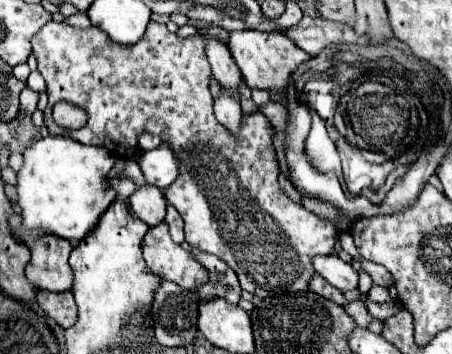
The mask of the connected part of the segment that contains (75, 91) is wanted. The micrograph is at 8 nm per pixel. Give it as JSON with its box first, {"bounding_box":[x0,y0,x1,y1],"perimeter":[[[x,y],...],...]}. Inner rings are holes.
{"bounding_box":[32,21,338,298],"perimeter":[[[50,21],[46,23],[46,27],[42,27],[34,39],[32,39],[32,47],[34,47],[34,55],[38,59],[38,71],[42,73],[42,77],[46,79],[46,87],[48,87],[48,107],[46,107],[46,115],[44,115],[44,123],[48,125],[50,133],[52,135],[68,135],[84,145],[96,145],[96,147],[106,147],[110,153],[114,153],[116,157],[126,157],[126,151],[128,149],[134,149],[138,145],[138,135],[140,133],[152,133],[152,135],[158,135],[162,137],[162,141],[168,141],[172,145],[172,149],[176,151],[178,159],[180,159],[180,175],[178,179],[164,191],[166,199],[170,205],[176,207],[176,211],[182,215],[184,219],[184,233],[186,233],[186,241],[196,247],[196,249],[202,249],[206,253],[212,253],[216,257],[220,257],[224,263],[228,263],[228,267],[232,267],[240,279],[240,285],[244,291],[250,291],[254,295],[258,295],[260,298],[273,297],[278,293],[296,293],[296,291],[306,291],[310,281],[312,281],[312,275],[316,273],[314,267],[312,267],[312,259],[316,255],[332,255],[334,253],[334,245],[336,245],[336,239],[338,239],[338,229],[332,221],[328,219],[322,219],[318,215],[314,215],[312,211],[308,211],[304,205],[300,203],[294,203],[286,193],[284,189],[280,187],[278,183],[278,159],[276,159],[276,151],[274,151],[274,143],[272,143],[272,137],[274,137],[274,127],[272,123],[268,121],[268,117],[260,111],[254,111],[254,113],[243,114],[241,120],[241,127],[238,135],[232,135],[230,131],[226,131],[224,125],[220,125],[214,117],[214,111],[212,111],[212,95],[210,95],[210,65],[208,65],[208,59],[206,59],[206,53],[204,53],[204,37],[200,35],[194,35],[194,37],[188,37],[188,39],[180,39],[176,33],[170,33],[166,29],[166,25],[160,25],[160,23],[154,23],[150,21],[148,27],[146,27],[146,33],[144,37],[134,43],[134,45],[120,45],[120,43],[114,43],[104,31],[100,31],[98,27],[88,27],[88,29],[78,29],[78,27],[72,27],[68,23],[58,23],[58,21]],[[58,101],[70,101],[82,109],[86,109],[88,113],[88,123],[82,127],[82,129],[64,129],[60,127],[54,119],[52,119],[52,107],[58,103]]]}

